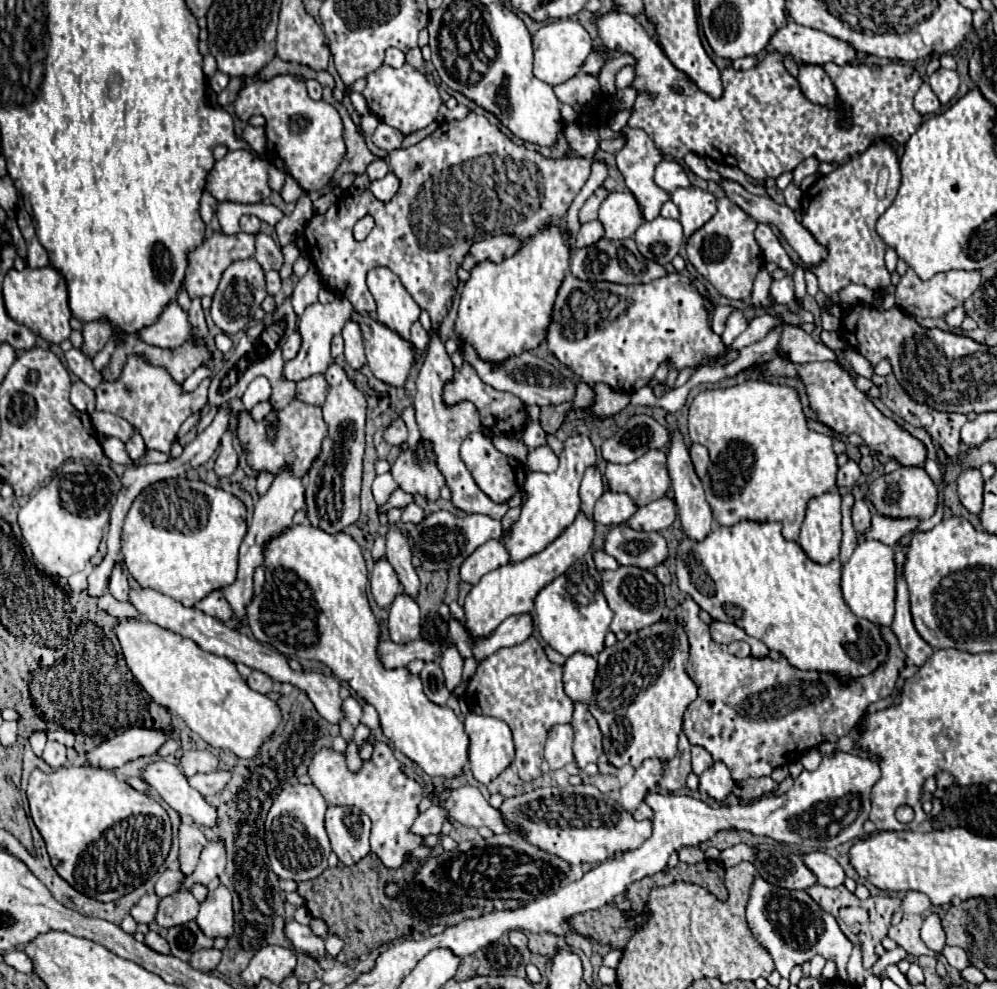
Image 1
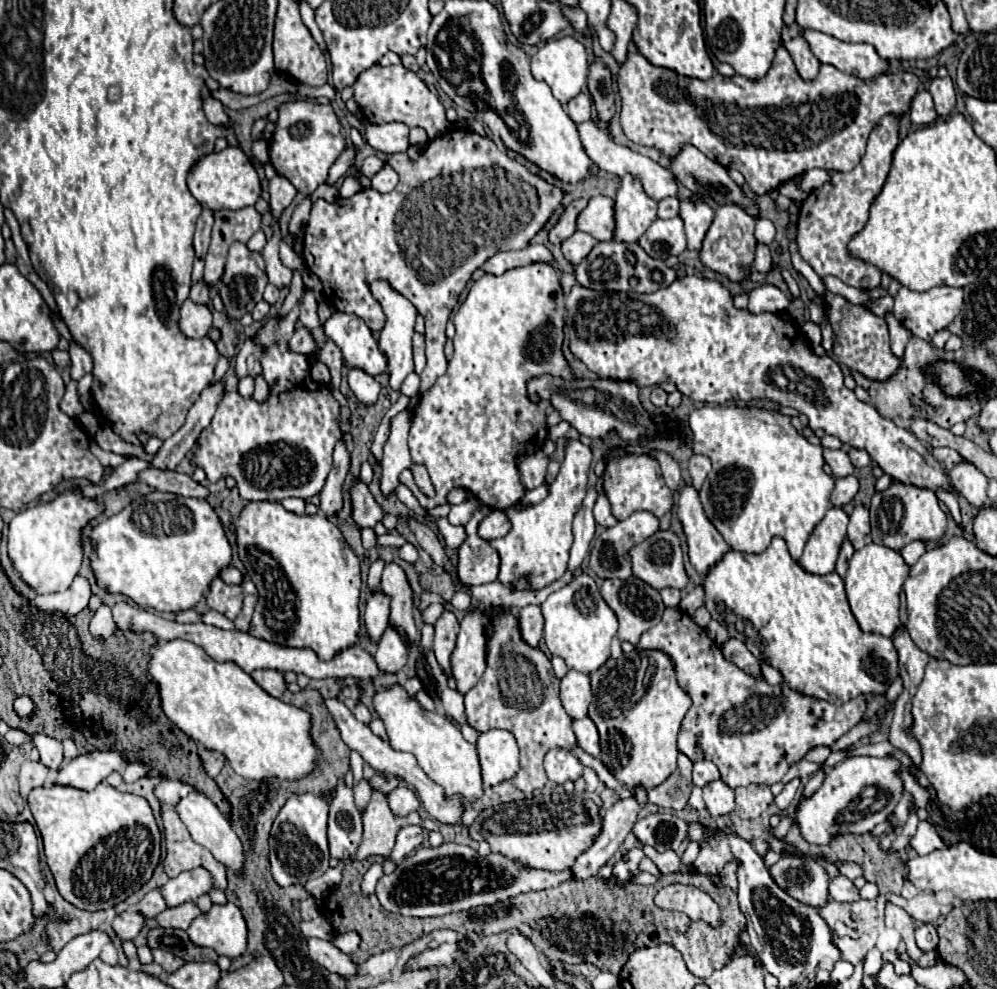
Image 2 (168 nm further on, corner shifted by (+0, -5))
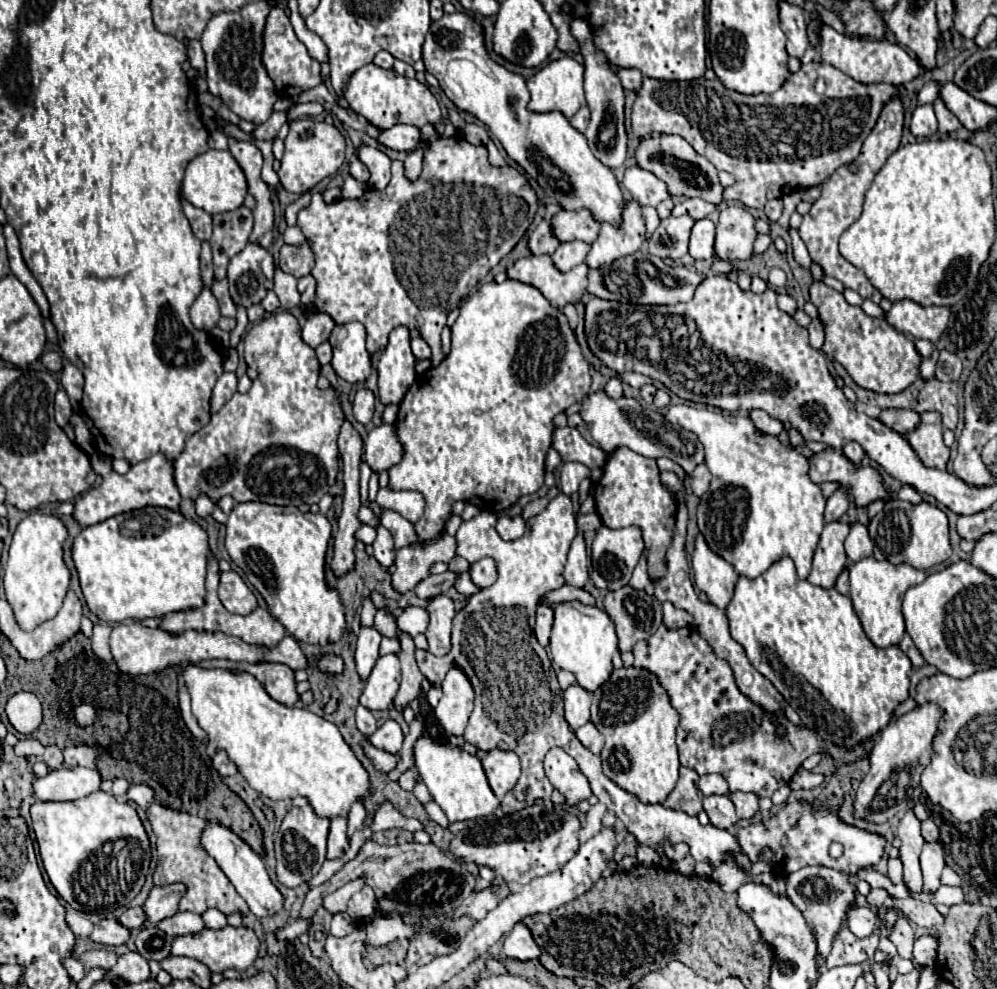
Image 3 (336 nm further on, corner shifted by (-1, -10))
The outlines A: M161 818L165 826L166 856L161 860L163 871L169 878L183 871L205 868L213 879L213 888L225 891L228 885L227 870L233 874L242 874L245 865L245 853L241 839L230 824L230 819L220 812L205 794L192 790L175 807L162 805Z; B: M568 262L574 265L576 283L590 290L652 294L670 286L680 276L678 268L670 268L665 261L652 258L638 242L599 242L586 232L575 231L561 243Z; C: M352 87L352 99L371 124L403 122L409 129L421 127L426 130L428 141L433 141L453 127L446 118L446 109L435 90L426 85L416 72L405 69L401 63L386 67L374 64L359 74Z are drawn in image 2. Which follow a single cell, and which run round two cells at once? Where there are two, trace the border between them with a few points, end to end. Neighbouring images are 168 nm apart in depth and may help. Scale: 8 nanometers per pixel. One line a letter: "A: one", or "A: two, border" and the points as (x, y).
A: two, border (174, 807), (173, 809), (178, 814), (190, 837), (196, 843), (202, 845), (226, 870)
B: two, border (598, 241), (590, 252), (574, 265)
C: one

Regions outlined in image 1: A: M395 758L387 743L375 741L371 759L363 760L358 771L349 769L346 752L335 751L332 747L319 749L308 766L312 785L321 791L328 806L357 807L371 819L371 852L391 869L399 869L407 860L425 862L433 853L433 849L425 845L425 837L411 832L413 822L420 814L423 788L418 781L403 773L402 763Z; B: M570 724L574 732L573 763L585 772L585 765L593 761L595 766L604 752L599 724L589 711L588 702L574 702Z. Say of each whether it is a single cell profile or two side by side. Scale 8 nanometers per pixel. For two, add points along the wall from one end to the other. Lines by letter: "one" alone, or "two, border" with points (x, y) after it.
A: one
B: one

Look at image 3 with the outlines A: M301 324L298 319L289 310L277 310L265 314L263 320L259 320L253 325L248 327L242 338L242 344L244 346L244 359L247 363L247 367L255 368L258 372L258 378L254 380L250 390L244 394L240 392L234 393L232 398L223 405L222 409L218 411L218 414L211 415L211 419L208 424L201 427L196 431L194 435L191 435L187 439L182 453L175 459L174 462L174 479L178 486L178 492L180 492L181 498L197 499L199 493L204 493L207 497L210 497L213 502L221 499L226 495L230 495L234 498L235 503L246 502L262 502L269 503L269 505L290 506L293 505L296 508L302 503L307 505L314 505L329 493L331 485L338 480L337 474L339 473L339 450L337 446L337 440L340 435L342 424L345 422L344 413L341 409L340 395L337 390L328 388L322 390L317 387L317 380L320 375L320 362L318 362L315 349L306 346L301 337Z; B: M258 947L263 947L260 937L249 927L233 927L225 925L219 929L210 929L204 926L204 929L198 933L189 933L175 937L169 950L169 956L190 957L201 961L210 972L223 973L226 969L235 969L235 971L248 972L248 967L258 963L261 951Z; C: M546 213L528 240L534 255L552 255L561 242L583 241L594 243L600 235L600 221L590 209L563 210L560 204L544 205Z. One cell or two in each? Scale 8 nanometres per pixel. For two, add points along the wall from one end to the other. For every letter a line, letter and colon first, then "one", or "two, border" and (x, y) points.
A: one
B: one
C: two, border (563, 210), (560, 210), (551, 219), (553, 234), (560, 242)

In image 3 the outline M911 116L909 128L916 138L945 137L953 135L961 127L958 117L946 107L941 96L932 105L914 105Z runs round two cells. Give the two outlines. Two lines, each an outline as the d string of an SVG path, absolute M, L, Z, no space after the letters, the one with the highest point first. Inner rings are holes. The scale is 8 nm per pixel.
M938 96L933 102L933 109L937 118L939 136L953 135L961 127L958 117L953 111L950 111L949 107L946 107L941 96Z
M933 104L917 105L911 113L910 131L916 138L931 138L939 134Z

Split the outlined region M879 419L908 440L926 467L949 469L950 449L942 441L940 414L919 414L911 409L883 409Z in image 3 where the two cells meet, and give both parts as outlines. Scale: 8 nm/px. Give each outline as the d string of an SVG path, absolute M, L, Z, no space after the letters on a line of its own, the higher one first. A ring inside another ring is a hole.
M883 409L879 419L902 436L915 431L921 424L921 414L911 409Z
M927 412L921 414L921 424L915 431L905 434L920 461L926 467L949 469L950 449L942 441L942 426L940 414Z

